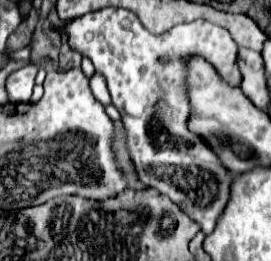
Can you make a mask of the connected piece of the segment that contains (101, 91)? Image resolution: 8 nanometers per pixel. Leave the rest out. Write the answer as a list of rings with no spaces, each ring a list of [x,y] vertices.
[[[93,73],[91,91],[103,105],[111,103],[111,97],[109,97],[109,91],[107,91],[107,85],[105,85],[105,77],[101,77],[101,73]]]

